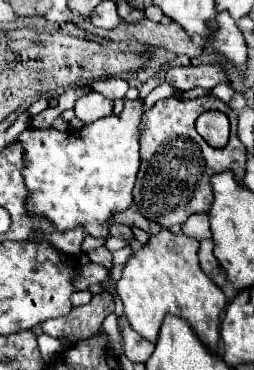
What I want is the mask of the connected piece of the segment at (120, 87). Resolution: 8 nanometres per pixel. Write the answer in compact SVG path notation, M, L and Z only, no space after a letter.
M111 77L111 79L103 79L103 81L93 81L93 91L99 91L101 95L109 97L109 99L123 99L127 89L129 89L129 83L119 79L119 77Z

